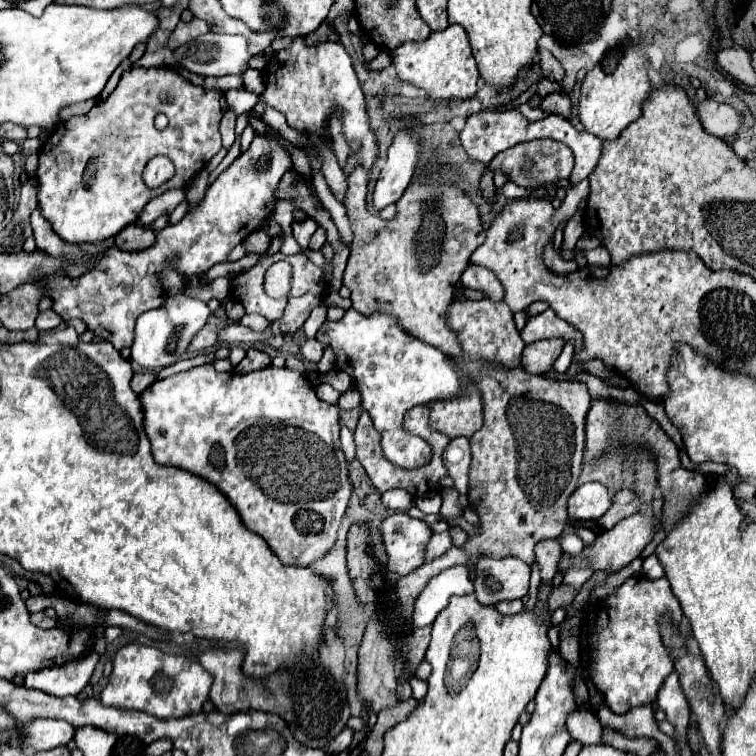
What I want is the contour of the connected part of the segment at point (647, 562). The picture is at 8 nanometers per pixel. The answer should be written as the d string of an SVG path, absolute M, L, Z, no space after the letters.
M655 554L650 555L643 561L642 574L650 580L665 577L664 569Z

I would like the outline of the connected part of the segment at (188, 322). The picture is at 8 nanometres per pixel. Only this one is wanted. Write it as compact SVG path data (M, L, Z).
M183 293L171 295L163 307L147 311L137 319L135 343L131 345L131 359L135 359L143 369L149 369L149 371L163 369L167 365L177 363L181 359L181 355L185 355L189 341L205 325L209 315L211 315L211 311L209 311L207 303L185 297Z

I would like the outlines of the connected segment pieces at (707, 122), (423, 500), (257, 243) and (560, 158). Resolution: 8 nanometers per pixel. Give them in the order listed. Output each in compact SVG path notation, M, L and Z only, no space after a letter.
M705 99L695 103L695 111L705 131L715 137L731 137L741 127L741 115L731 105Z
M433 493L433 495L427 495L427 497L419 497L419 499L415 499L415 505L427 515L437 515L439 509L441 509L441 495Z
M258 229L249 235L244 241L247 253L264 253L269 247L271 239L272 238L263 229Z
M545 137L545 139L535 139L529 143L521 143L511 149L505 149L497 157L493 157L489 167L507 171L513 177L513 181L521 187L537 187L537 185L547 185L547 183L559 181L559 179L567 179L573 169L573 153L569 151L567 145Z

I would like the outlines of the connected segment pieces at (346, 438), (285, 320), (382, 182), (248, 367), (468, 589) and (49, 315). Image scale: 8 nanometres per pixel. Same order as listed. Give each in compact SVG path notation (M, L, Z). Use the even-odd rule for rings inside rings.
M347 427L341 429L341 447L345 451L347 463L353 463L355 461L355 441L353 441L353 433Z
M311 293L301 295L297 299L289 299L289 305L285 307L285 313L281 317L281 325L285 325L285 333L301 331L301 327L307 321L311 309L317 307L319 303L321 303L321 299L317 299Z
M405 129L397 133L393 145L389 147L389 157L373 189L373 207L377 211L401 199L403 191L411 181L415 161L417 161L417 133Z
M249 349L245 359L237 365L237 373L251 373L251 371L257 371L261 367L269 367L271 365L271 359L267 353L263 351L257 351L257 349Z
M463 565L441 571L429 581L415 603L413 627L425 627L435 621L435 617L449 605L449 597L473 593L473 583L469 579L469 569Z
M51 309L39 313L37 319L35 319L35 327L37 327L39 331L51 331L51 329L55 329L59 323L61 323L61 317L59 317L57 313L53 313Z

